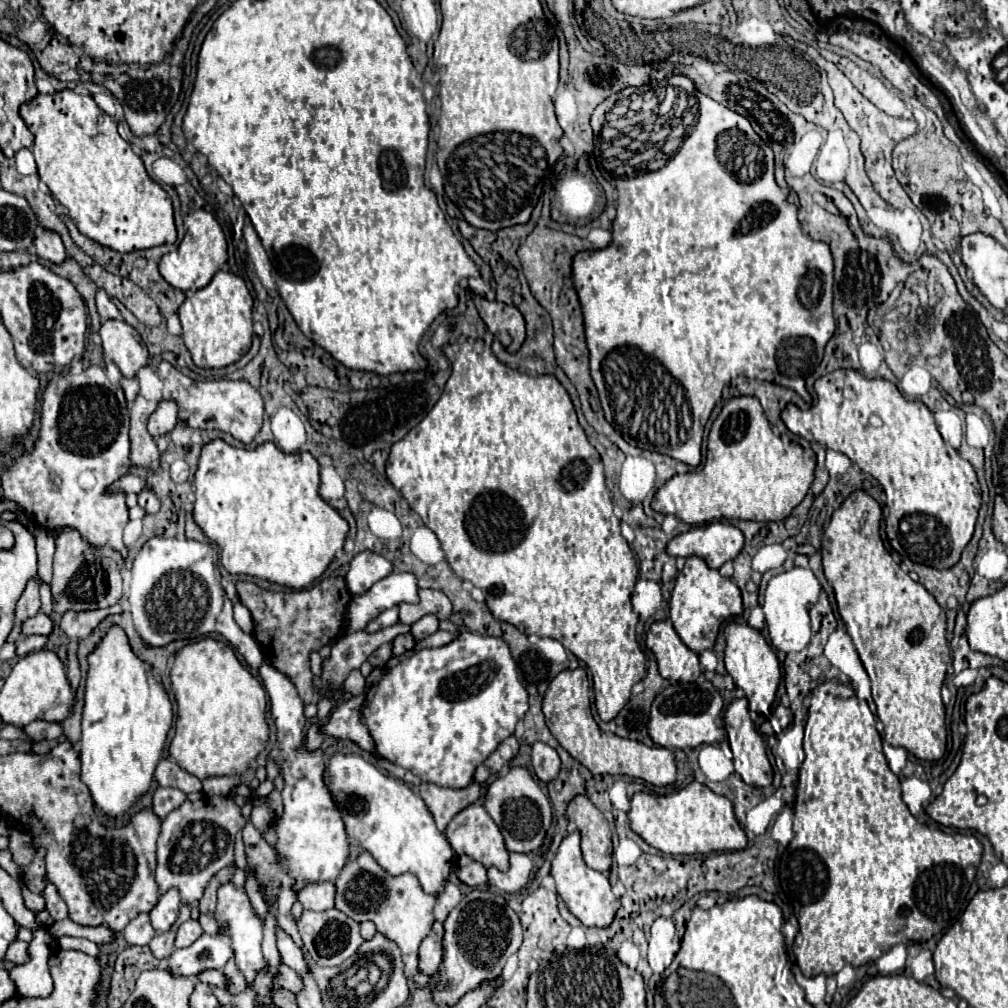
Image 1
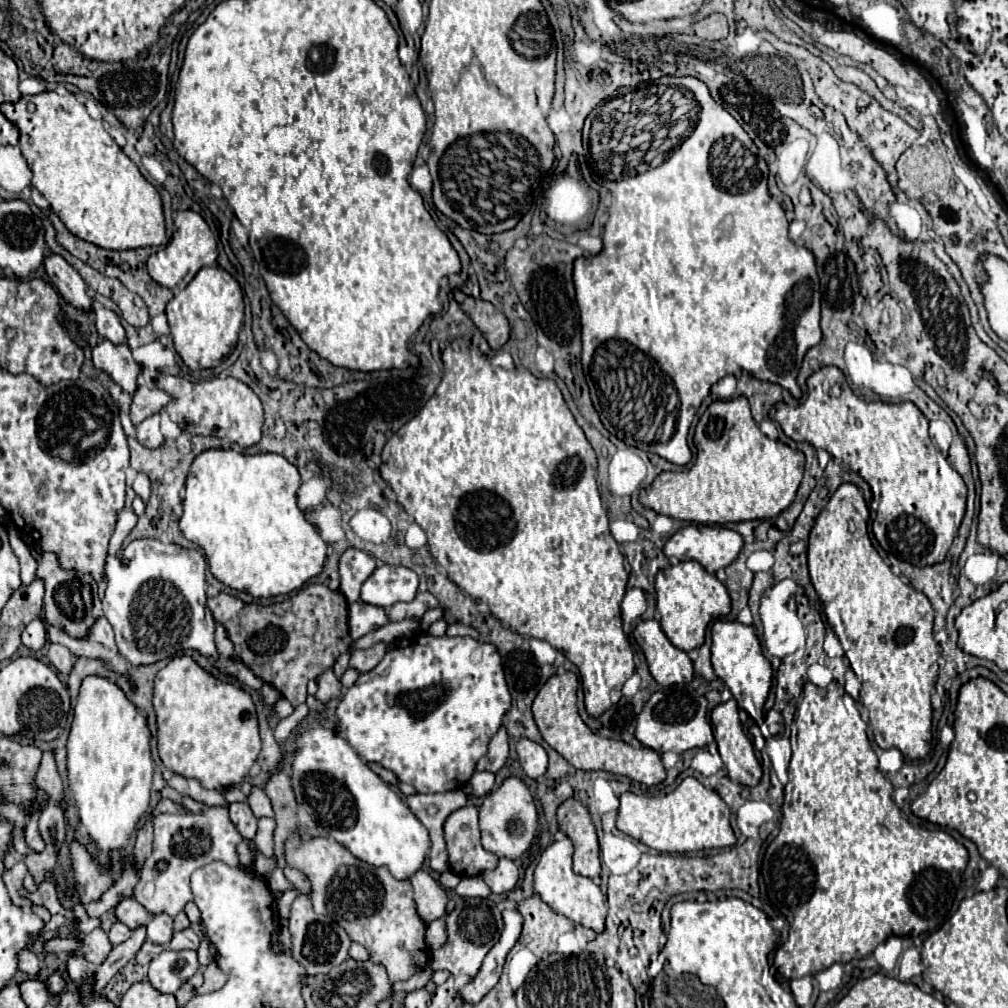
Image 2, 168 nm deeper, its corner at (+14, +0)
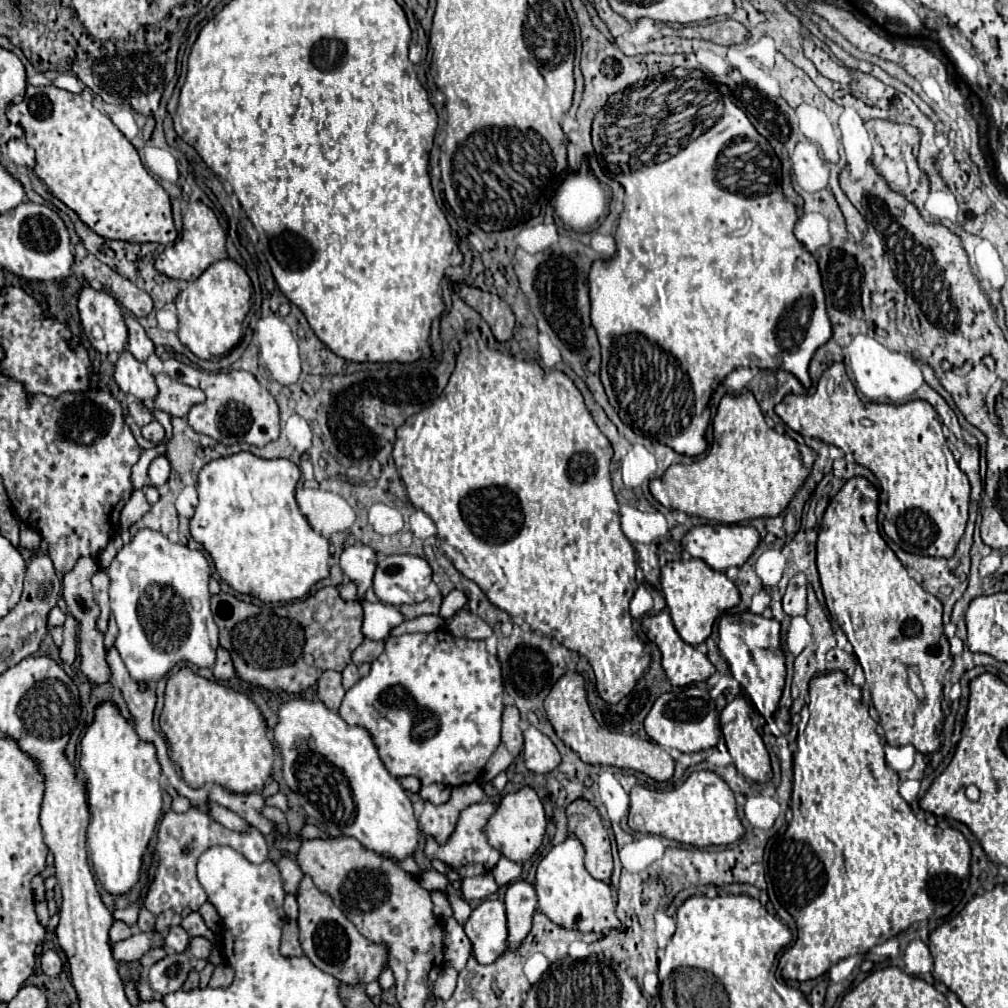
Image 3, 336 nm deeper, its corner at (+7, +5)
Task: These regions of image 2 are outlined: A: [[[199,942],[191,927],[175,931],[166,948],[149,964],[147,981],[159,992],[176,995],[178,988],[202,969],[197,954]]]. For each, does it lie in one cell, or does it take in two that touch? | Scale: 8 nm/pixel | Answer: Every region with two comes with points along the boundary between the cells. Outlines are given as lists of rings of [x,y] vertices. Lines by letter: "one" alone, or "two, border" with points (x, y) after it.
A: two, border (166, 948), (181, 949), (196, 950)

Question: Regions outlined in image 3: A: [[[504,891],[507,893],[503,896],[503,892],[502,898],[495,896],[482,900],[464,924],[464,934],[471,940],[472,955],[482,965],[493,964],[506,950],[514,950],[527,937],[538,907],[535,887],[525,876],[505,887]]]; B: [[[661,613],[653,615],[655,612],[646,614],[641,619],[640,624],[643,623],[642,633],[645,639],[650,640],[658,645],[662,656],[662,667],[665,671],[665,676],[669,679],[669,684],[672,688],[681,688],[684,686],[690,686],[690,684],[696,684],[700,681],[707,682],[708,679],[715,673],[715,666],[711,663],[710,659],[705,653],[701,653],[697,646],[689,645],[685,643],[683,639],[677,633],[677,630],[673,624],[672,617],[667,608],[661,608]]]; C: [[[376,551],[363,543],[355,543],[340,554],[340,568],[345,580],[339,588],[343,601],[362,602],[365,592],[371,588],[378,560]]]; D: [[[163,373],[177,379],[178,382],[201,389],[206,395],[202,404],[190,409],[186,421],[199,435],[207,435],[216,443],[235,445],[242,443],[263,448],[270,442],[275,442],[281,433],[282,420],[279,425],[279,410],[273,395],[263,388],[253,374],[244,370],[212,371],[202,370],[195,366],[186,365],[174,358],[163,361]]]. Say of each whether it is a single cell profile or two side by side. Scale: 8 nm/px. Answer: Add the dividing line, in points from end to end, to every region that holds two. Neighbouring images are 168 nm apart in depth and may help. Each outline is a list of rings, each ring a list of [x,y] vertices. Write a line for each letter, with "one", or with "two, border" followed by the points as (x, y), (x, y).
A: two, border (502, 897), (507, 923), (508, 949)
B: one
C: two, border (345, 579), (349, 579), (356, 586), (357, 595), (361, 598)
D: one

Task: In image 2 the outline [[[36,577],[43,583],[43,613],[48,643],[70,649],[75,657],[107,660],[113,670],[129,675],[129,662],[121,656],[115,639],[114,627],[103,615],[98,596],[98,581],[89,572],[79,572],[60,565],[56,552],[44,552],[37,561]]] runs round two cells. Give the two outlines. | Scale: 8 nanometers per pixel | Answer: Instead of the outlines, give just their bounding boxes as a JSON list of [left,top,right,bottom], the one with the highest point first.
[[36,552,103,637],[45,616,129,675]]

